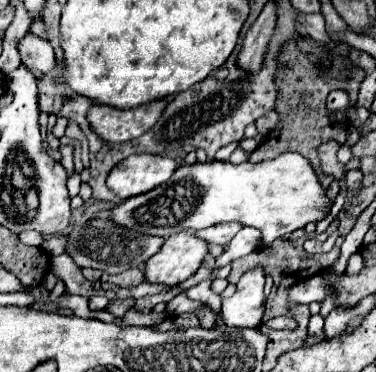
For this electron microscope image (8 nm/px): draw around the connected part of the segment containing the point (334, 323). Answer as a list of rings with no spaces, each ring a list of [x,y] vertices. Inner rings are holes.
[[[328,314],[324,322],[324,336],[334,338],[340,336],[340,332],[346,330],[346,324],[350,322],[352,314]]]

